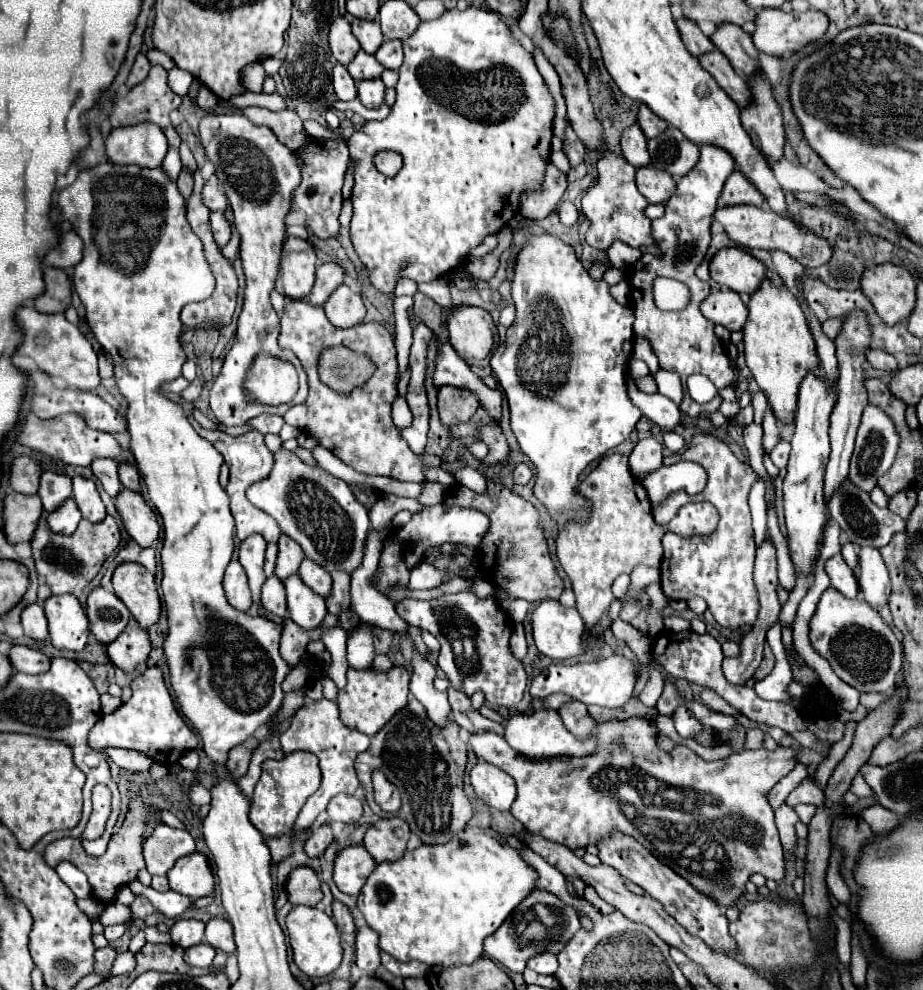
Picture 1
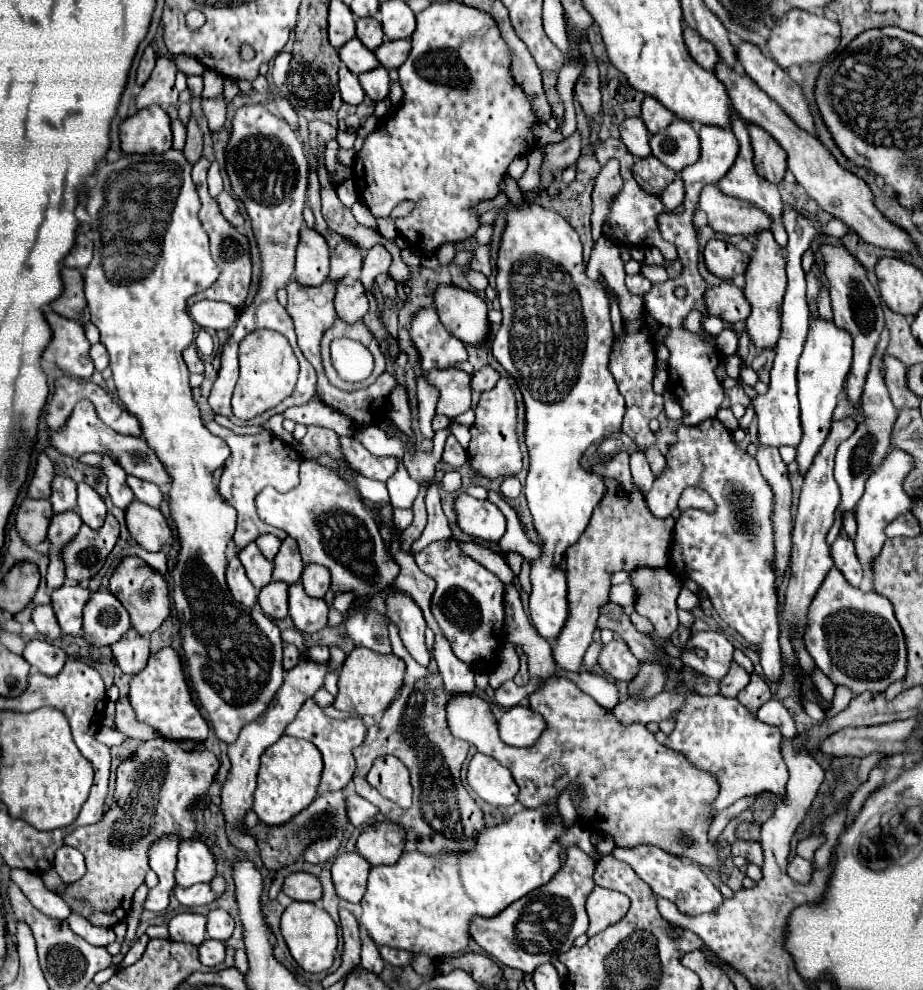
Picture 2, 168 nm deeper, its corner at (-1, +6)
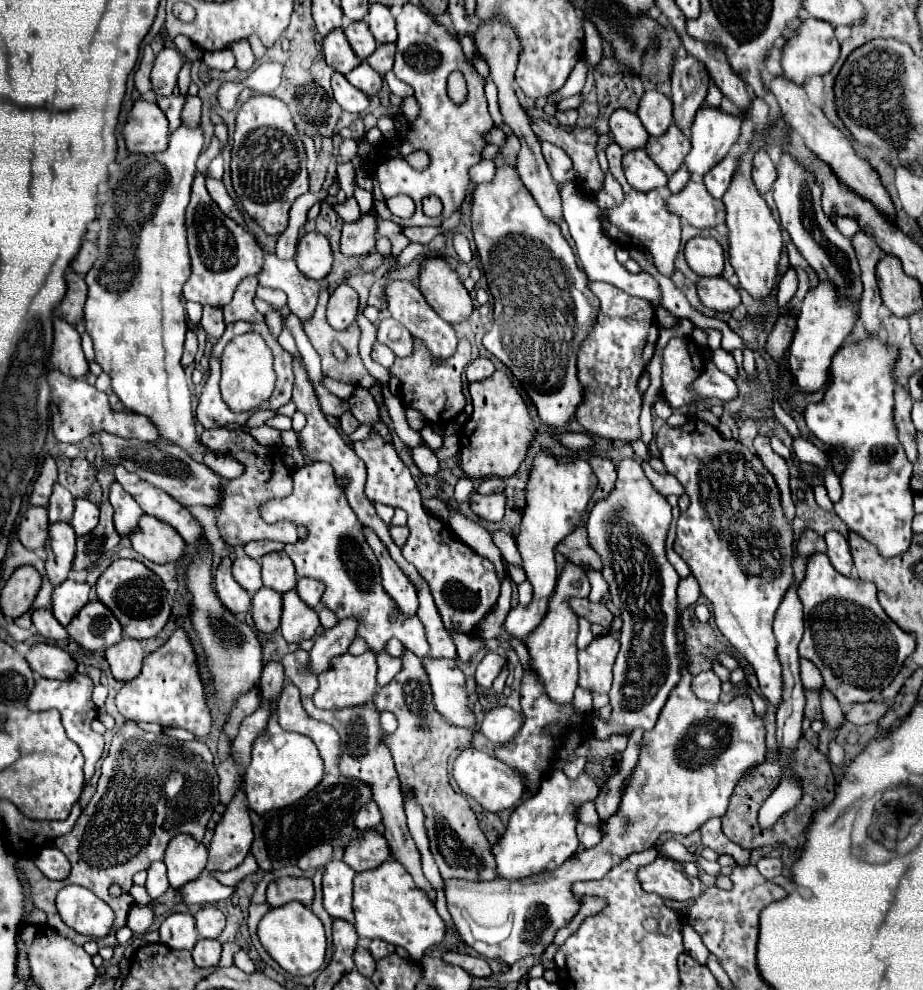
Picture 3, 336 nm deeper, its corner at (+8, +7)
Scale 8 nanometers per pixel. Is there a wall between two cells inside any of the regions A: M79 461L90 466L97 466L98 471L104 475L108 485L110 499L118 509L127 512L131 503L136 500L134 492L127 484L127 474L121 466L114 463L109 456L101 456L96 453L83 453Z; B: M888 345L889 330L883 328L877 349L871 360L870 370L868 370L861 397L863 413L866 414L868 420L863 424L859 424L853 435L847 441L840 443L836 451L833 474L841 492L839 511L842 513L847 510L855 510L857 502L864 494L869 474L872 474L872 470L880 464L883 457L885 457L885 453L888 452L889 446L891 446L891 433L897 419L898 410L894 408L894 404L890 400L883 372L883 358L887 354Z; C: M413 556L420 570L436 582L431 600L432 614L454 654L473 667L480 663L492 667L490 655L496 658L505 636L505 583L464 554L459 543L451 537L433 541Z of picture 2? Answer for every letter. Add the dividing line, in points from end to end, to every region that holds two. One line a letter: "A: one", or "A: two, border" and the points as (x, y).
A: one
B: one
C: one

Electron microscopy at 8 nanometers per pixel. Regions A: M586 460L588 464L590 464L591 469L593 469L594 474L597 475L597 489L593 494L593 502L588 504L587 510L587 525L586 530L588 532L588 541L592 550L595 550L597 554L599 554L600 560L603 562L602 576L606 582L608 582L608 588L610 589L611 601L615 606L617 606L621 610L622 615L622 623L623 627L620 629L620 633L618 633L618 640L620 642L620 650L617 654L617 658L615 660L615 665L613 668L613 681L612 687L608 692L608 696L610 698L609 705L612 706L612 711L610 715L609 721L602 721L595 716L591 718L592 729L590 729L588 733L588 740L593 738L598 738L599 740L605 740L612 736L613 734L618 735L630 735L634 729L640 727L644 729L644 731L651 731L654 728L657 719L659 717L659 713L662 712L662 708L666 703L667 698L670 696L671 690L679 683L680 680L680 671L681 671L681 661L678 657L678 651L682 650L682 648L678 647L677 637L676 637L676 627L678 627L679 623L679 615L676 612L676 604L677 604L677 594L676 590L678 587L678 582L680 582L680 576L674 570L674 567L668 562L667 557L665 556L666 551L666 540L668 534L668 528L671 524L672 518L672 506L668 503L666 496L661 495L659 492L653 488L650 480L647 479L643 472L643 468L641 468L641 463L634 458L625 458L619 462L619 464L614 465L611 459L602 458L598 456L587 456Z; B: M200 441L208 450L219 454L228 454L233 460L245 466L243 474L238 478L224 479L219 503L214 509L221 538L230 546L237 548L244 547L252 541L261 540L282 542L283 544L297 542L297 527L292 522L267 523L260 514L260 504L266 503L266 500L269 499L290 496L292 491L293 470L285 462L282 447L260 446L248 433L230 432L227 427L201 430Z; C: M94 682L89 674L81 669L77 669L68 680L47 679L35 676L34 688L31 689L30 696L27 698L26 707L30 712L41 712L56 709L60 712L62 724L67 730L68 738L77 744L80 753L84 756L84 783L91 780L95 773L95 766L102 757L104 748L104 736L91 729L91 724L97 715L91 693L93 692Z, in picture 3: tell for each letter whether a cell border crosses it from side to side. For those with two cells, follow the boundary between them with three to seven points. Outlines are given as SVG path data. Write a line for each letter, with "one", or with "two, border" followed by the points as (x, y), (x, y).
A: two, border (616, 466), (614, 485), (610, 492), (599, 499), (589, 509), (588, 514)
B: one
C: one

